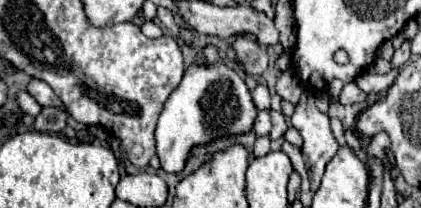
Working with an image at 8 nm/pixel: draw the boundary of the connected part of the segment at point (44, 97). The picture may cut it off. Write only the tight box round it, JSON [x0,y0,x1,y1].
[26,79,62,107]

